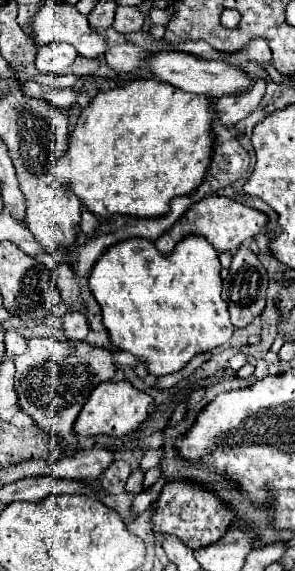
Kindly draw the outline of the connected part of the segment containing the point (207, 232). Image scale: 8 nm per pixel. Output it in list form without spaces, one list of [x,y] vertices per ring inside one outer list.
[[[209,196],[209,198],[195,202],[169,232],[165,232],[161,238],[157,238],[155,248],[167,256],[173,252],[177,242],[181,242],[185,236],[197,234],[197,236],[203,236],[217,252],[231,252],[233,254],[241,244],[249,242],[255,234],[259,234],[259,230],[265,224],[267,224],[267,216],[263,212],[243,206],[243,204],[229,200],[225,196]]]

